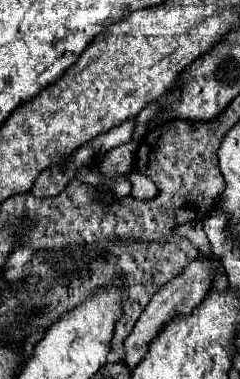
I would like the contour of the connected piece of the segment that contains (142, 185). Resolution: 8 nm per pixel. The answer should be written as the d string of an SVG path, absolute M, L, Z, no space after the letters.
M129 173L127 177L129 177L131 185L133 185L133 197L137 197L137 199L151 199L151 197L155 197L157 189L155 189L155 183L151 183L149 177L137 175L137 173Z

